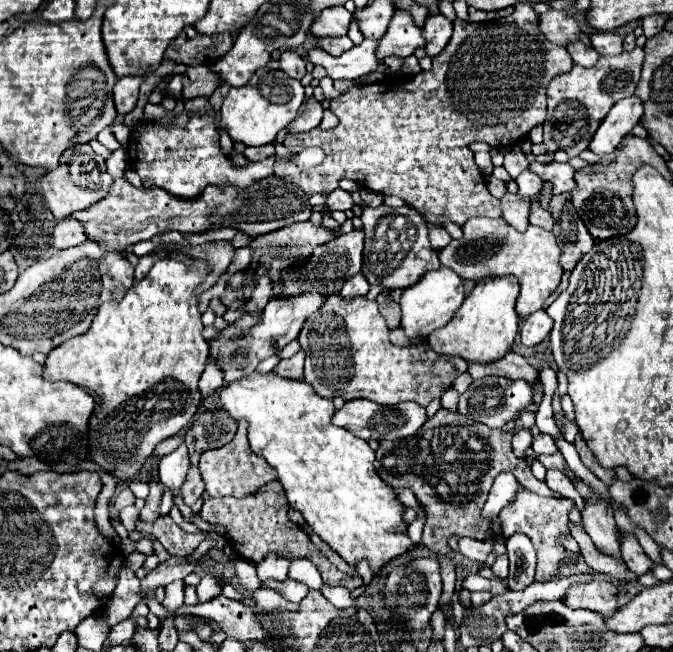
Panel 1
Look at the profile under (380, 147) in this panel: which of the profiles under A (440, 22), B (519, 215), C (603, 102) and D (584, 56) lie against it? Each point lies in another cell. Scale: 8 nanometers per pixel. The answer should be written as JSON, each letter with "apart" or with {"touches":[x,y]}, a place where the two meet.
{"A":{"touches":[448,40]},"B":{"touches":[500,207]},"C":{"touches":[546,90]},"D":{"touches":[569,55]}}

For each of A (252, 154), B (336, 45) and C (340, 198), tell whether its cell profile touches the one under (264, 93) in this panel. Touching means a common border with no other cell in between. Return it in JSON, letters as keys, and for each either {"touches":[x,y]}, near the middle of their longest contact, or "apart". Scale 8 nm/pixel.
{"A":{"touches":[260,145]},"B":"apart","C":"apart"}

